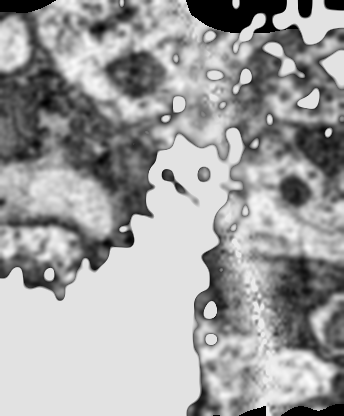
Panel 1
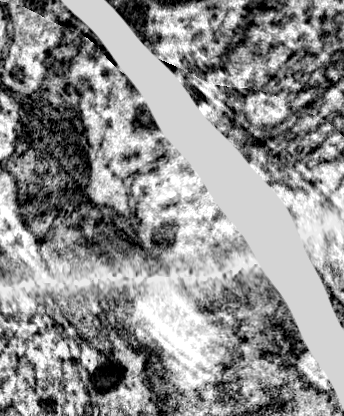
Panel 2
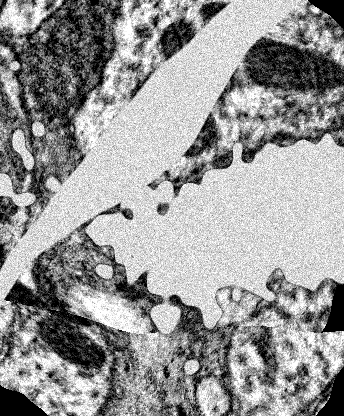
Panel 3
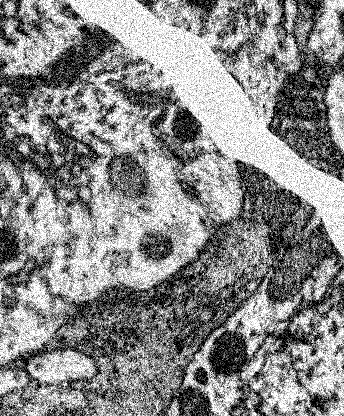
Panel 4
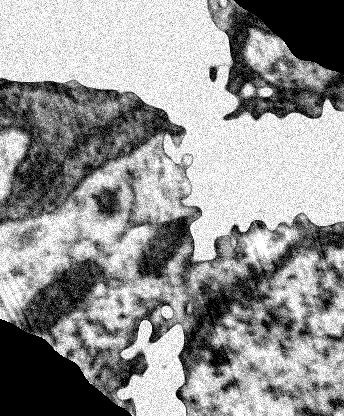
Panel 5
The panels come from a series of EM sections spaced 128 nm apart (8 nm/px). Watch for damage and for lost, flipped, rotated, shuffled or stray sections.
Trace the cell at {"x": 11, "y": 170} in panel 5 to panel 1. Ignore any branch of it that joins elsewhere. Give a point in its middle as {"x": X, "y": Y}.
{"x": 9, "y": 48}

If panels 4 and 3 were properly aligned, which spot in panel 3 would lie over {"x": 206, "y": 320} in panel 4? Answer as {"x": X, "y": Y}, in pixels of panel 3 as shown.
{"x": 58, "y": 274}

